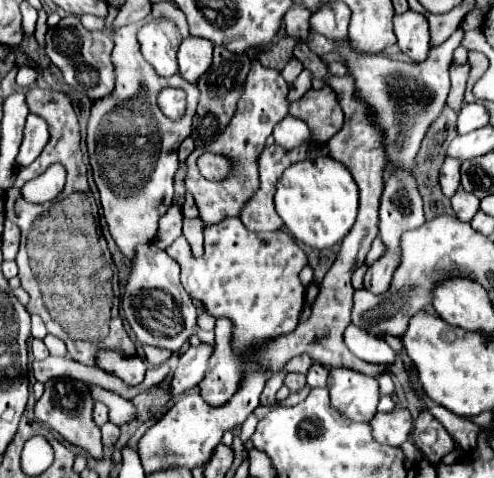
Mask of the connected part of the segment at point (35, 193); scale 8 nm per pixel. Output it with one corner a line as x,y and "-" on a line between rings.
35,177
21,187
23,199
29,203
47,203
61,195
65,185
65,177

